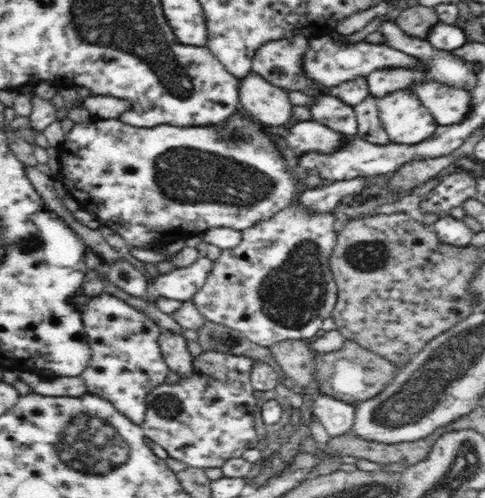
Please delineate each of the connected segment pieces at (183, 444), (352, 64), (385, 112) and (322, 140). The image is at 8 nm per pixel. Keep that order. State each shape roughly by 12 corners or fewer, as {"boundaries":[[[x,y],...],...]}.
{"boundaries":[[[204,351],[146,396],[145,437],[195,469],[255,442],[246,356]],[[308,39],[307,78],[336,87],[384,67],[428,73],[417,58],[365,40]],[[408,89],[377,100],[391,142],[414,146],[436,120]],[[312,119],[293,122],[297,154],[333,154],[349,138]]]}

